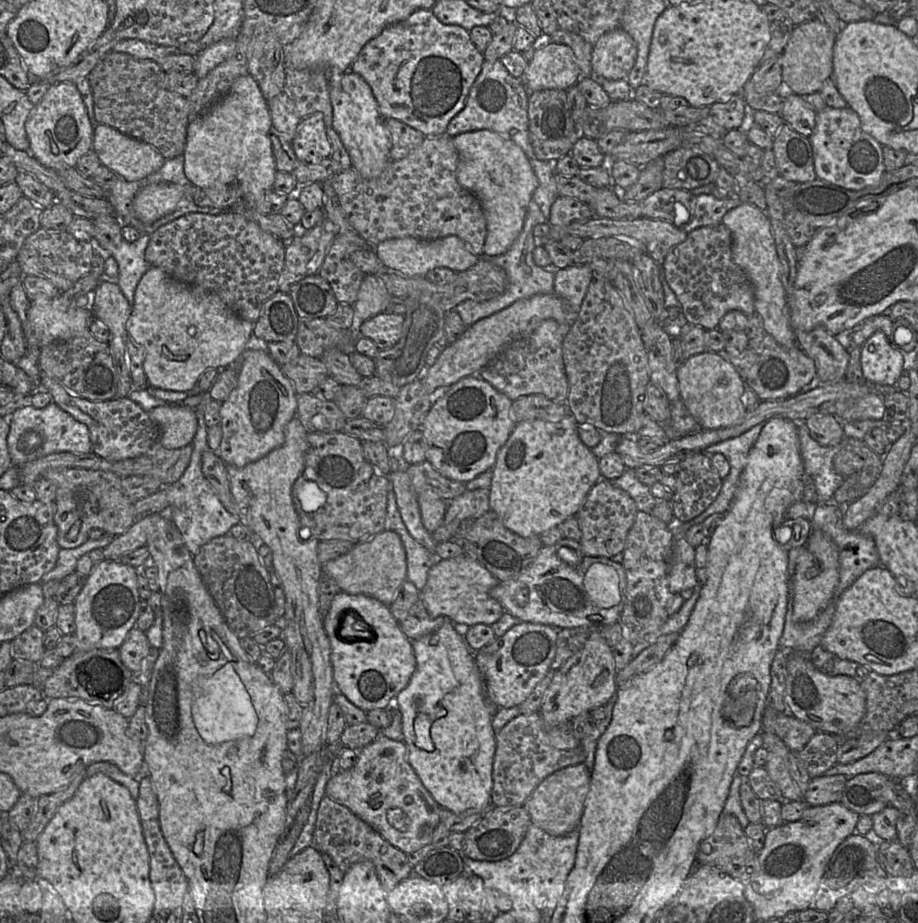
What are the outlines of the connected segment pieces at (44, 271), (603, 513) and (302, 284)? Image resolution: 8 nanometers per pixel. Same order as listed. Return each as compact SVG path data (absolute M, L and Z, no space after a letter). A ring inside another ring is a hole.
M39 227L24 240L16 260L22 274L43 277L60 292L64 292L70 289L79 278L90 272L94 253L99 252L89 241L78 240L67 231Z
M601 478L591 488L576 515L582 532L581 551L577 556L611 558L622 553L637 512L635 501L626 491Z
M318 273L295 283L288 294L299 319L327 318L338 305L330 284Z

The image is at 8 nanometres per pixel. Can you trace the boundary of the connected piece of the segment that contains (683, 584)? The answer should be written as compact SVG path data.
M684 536L674 542L668 574L669 590L673 594L680 594L683 590L694 589L698 584L695 548Z

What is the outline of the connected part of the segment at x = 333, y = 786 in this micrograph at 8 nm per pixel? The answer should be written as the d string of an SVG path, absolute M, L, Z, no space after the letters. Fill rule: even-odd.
M382 735L358 751L357 760L350 769L330 777L326 784L325 795L347 807L386 841L405 854L430 844L434 828L440 822L440 806L408 763L406 744L404 741L391 740Z

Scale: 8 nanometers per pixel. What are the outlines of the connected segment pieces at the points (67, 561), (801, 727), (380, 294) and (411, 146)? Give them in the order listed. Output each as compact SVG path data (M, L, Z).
M108 536L99 540L87 540L82 545L72 549L60 548L54 568L43 575L41 583L51 580L61 581L66 576L74 573L78 560L84 554L94 549L103 549L112 541L113 538L114 537Z
M778 714L774 719L774 734L793 752L801 752L816 732L811 725L791 715Z
M366 275L362 280L357 299L353 304L355 317L365 321L384 313L390 303L391 295L383 281L376 275Z
M384 118L383 122L390 134L391 161L400 160L406 157L410 152L418 147L425 138L425 135L423 135L420 131L399 120Z

